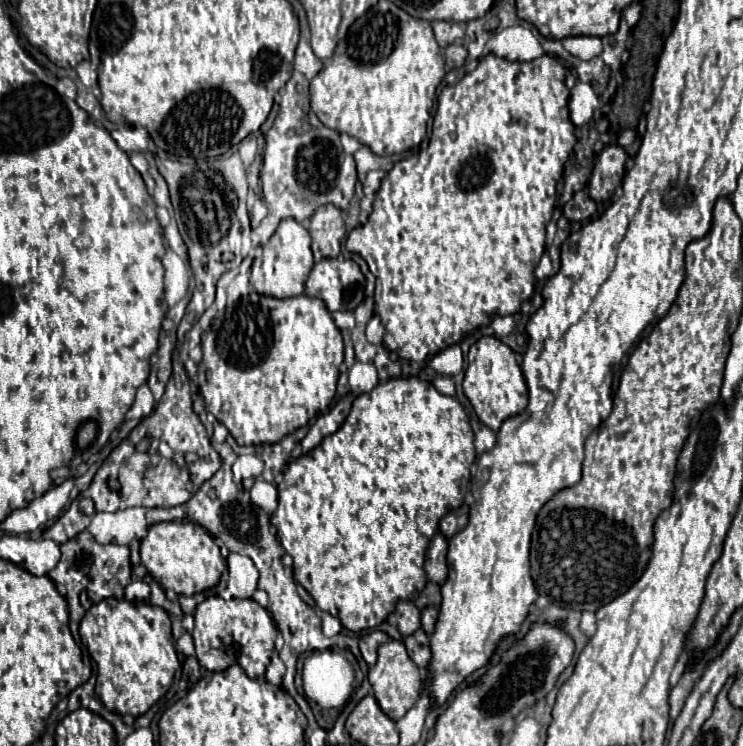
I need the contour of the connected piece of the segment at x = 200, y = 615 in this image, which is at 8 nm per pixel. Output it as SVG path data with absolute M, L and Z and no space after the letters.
M210 596L198 604L194 612L194 644L196 658L200 666L210 672L226 670L232 664L240 664L250 678L260 678L270 664L276 640L276 624L268 612L254 600L222 600L220 596Z

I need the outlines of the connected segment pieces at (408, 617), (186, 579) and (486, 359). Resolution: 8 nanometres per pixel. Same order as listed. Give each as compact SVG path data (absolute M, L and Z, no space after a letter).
M398 602L394 614L398 618L398 630L404 638L420 628L420 610L414 606L414 602Z
M190 520L158 522L150 526L148 536L142 540L140 556L154 582L162 584L164 590L174 590L180 596L192 596L196 592L214 588L226 570L226 560L220 556L220 548L212 536Z
M494 336L480 338L476 344L472 344L468 352L464 394L474 406L474 412L478 414L478 418L494 432L498 432L504 420L516 414L522 414L528 404L528 388L526 388L522 370L516 362L516 354Z

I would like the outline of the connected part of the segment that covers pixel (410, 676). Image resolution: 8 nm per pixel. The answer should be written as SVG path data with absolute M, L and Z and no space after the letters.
M390 640L378 648L378 662L370 668L368 680L370 680L370 686L378 700L378 706L394 722L400 720L406 714L406 710L410 710L414 706L414 702L418 700L420 690L422 690L422 678L420 678L418 666L408 658L404 644L396 642L396 640Z

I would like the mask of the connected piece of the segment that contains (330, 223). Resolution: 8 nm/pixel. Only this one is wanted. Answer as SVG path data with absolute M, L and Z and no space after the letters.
M326 204L314 212L308 231L312 236L312 247L320 250L324 258L336 258L340 254L346 226L340 210L334 204Z

